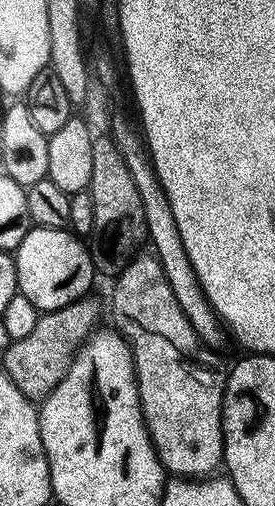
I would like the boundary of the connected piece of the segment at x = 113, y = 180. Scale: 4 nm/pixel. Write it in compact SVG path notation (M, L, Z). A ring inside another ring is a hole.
M97 135L92 141L92 157L94 166L90 166L90 182L86 191L92 195L94 202L94 230L90 237L92 266L109 278L115 278L123 272L124 267L137 255L140 243L145 243L146 229L142 198L138 194L138 186L134 186L134 178L130 178L130 170L126 170L126 162L112 141L111 135Z

